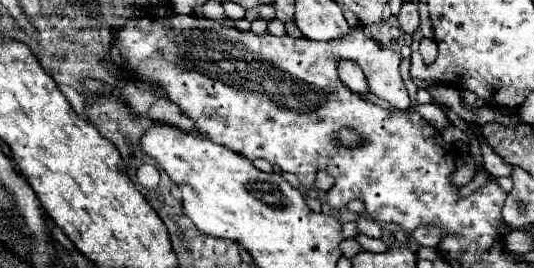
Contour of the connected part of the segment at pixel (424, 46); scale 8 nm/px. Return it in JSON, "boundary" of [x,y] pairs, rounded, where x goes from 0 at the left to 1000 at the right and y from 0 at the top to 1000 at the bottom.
{"boundary":[[[792,138],[785,153],[785,198],[792,205],[796,235],[811,235],[811,220],[818,220],[818,160],[815,160],[815,146]]]}

